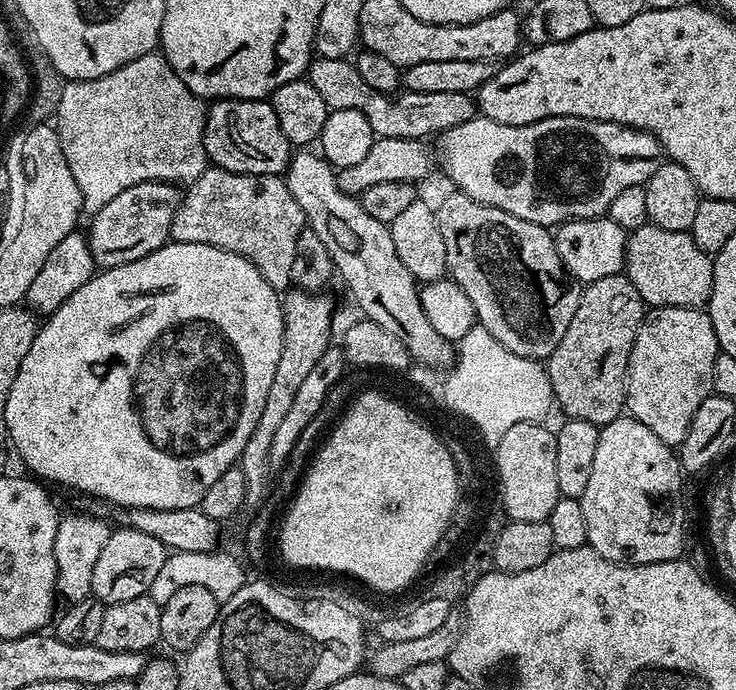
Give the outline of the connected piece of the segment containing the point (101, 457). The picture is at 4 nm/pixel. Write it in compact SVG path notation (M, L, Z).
M169 242L169 243L167 243L167 244L163 244L163 246L161 246L161 247L160 247L160 248L159 248L159 249L158 249L158 250L154 250L154 254L146 254L146 258L138 258L138 259L137 259L137 260L135 260L135 261L134 261L134 262L126 262L126 263L125 263L125 264L123 264L123 265L122 265L122 266L114 266L114 267L113 267L113 268L106 268L106 269L103 269L103 270L100 270L100 271L97 271L97 272L96 272L96 273L95 273L95 274L93 274L93 275L92 275L92 276L91 276L91 277L90 277L90 279L88 279L88 281L87 281L87 282L85 282L85 284L83 284L83 285L82 285L82 286L78 286L78 290L74 290L74 294L70 294L70 298L66 298L66 302L62 302L62 306L58 306L58 310L54 310L54 311L53 311L53 312L51 312L51 314L50 314L50 315L49 315L49 316L48 316L48 317L47 317L47 319L45 319L45 320L48 320L48 321L46 321L46 322L45 322L45 324L44 324L44 321L43 321L43 323L41 323L41 324L40 324L40 325L39 325L39 327L37 327L37 330L36 330L36 337L35 337L35 338L34 338L34 342L30 342L30 350L26 350L26 358L22 358L22 366L21 366L21 367L20 367L20 369L19 369L19 370L18 370L18 378L14 378L14 386L10 386L10 394L9 394L9 395L8 395L8 397L7 397L7 398L6 398L6 426L7 426L7 427L8 427L8 430L7 430L7 433L6 433L6 436L7 436L7 439L8 439L8 438L10 438L10 439L12 439L12 444L13 444L13 446L14 446L14 447L16 447L16 452L17 452L17 454L18 454L18 455L20 455L20 456L21 456L21 458L22 458L22 459L24 459L24 464L25 464L25 466L26 466L26 467L28 467L28 468L29 468L29 470L28 470L28 469L27 469L27 471L28 471L28 472L29 472L29 473L31 473L31 475L32 475L32 476L33 476L33 477L36 477L36 478L39 478L39 479L40 479L40 480L41 480L41 481L44 481L44 482L49 482L49 481L48 481L48 480L53 480L53 482L54 482L54 483L56 483L56 484L65 484L65 486L66 486L66 487L68 487L68 488L77 488L77 490L78 490L78 491L80 491L80 492L89 492L89 494L90 494L90 495L92 495L92 496L96 496L96 497L92 497L92 498L95 498L95 499L96 499L96 500L97 500L97 501L100 501L100 502L107 502L107 503L108 503L108 504L109 504L109 505L111 505L111 504L110 504L110 503L112 503L112 504L120 504L120 505L116 505L116 506L119 506L119 507L120 507L120 508L121 508L121 509L125 509L125 508L153 508L153 509L154 509L154 510L182 510L182 509L183 509L183 508L194 508L194 507L197 507L197 505L199 505L199 502L200 502L200 499L201 499L201 498L202 498L202 497L204 497L204 495L205 495L205 494L206 494L206 490L210 490L210 486L214 486L214 482L218 482L218 478L222 478L222 474L226 474L226 470L230 470L230 469L231 469L231 468L232 468L232 467L234 467L234 465L235 465L235 464L236 464L236 463L237 463L237 461L239 461L239 459L240 459L240 455L241 455L241 454L242 454L242 450L243 450L243 449L244 449L244 447L245 447L245 446L246 446L246 442L250 442L250 434L254 434L254 426L258 426L258 418L262 418L262 406L263 406L263 405L265 405L265 403L266 403L266 394L270 394L270 381L272 381L272 380L273 380L273 378L274 378L274 370L275 370L275 369L276 369L276 367L277 367L277 366L278 366L278 357L280 357L280 355L281 355L281 354L282 354L282 338L283 338L283 337L284 337L284 309L283 309L283 307L282 307L282 296L281 296L281 293L280 293L280 292L279 292L279 291L277 291L277 289L275 289L275 288L272 288L272 287L271 287L271 286L270 286L270 282L266 282L266 278L262 278L262 274L258 274L258 272L257 272L257 270L256 270L256 265L254 265L254 264L252 264L252 263L251 263L251 262L250 262L250 261L248 261L248 260L247 260L247 259L246 259L246 258L242 258L242 257L241 257L241 256L239 256L239 255L238 255L238 254L230 254L230 253L229 253L229 252L227 252L227 251L226 251L226 250L218 250L218 249L217 249L217 248L215 248L215 247L214 247L214 246L202 246L202 245L201 245L201 244L178 244L178 243L175 243L175 242Z

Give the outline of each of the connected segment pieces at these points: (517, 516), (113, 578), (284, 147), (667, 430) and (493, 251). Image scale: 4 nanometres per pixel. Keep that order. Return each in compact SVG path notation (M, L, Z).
M531 420L530 422L518 422L514 426L510 426L510 430L506 430L506 434L502 434L501 440L503 444L500 444L499 461L494 465L494 476L504 476L504 488L505 488L505 501L508 501L508 506L504 510L505 517L508 520L517 520L518 522L542 522L547 520L550 510L554 510L554 502L558 502L561 498L560 491L558 490L558 477L556 476L556 452L558 446L556 445L556 433L550 427L547 428L547 423L537 422Z
M117 527L110 538L106 538L106 546L102 546L102 554L94 566L92 595L98 597L105 606L149 595L151 583L157 577L158 570L162 569L165 557L166 549L162 542L158 542L158 538L142 534L142 530Z
M267 99L215 101L204 117L204 149L215 167L225 168L234 174L259 176L279 176L287 172L294 155L294 145L286 138L286 134L282 134L282 126L278 126L278 114L274 114L274 106Z
M652 308L645 315L630 354L628 384L624 387L627 415L642 422L642 426L649 428L653 434L658 434L662 442L678 446L686 438L686 430L690 430L690 422L694 422L698 406L702 406L707 396L713 395L714 358L720 351L707 311L698 308Z
M452 190L449 193L449 196L441 204L435 205L438 230L442 230L442 242L446 246L447 275L455 280L458 286L462 286L462 290L466 290L466 298L470 298L470 302L474 302L479 327L486 329L490 334L494 334L494 338L498 338L498 342L502 342L502 346L506 346L506 350L531 360L543 361L552 353L554 346L558 346L558 342L562 342L562 338L566 335L566 330L574 318L574 310L578 310L580 305L581 289L578 287L577 281L573 280L564 268L562 258L558 258L555 235L543 224L526 222L522 218L514 218L514 214L506 214L500 208L474 202L462 191Z

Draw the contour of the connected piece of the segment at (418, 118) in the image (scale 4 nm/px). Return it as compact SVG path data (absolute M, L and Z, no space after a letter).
M348 58L313 59L309 63L306 79L310 82L310 86L314 86L314 90L318 90L318 94L326 101L329 110L358 110L358 114L363 114L366 122L370 122L370 130L377 137L424 140L431 132L439 134L454 126L462 126L462 122L471 120L478 112L473 97L467 92L418 94L400 90L395 94L389 94L374 90L366 84L365 79L356 69L355 63Z

